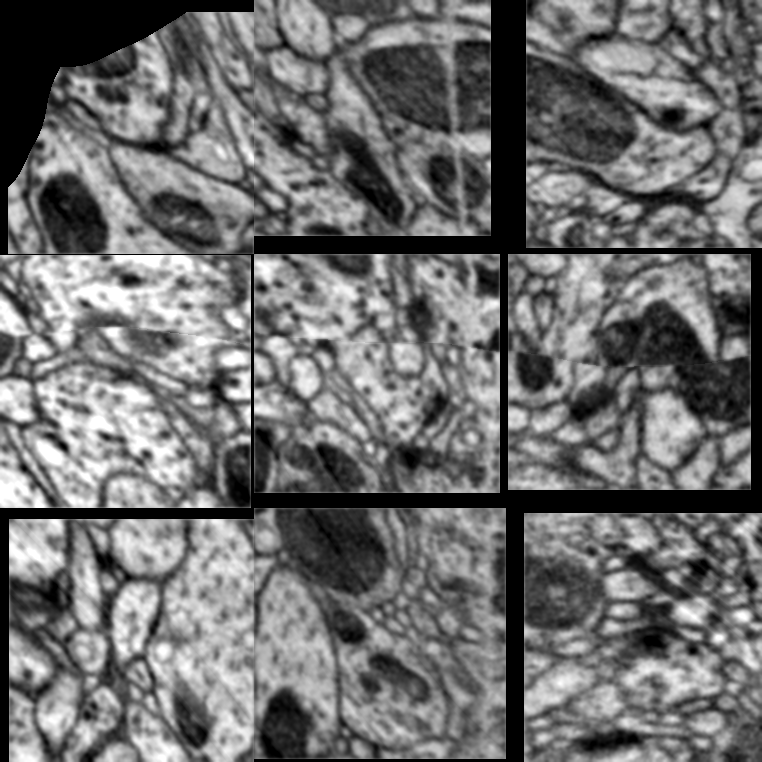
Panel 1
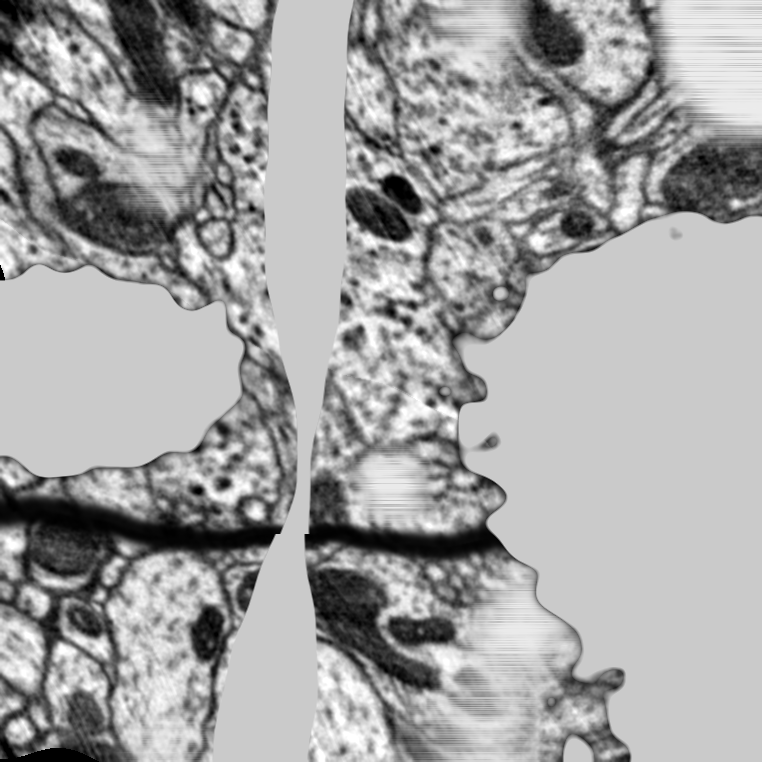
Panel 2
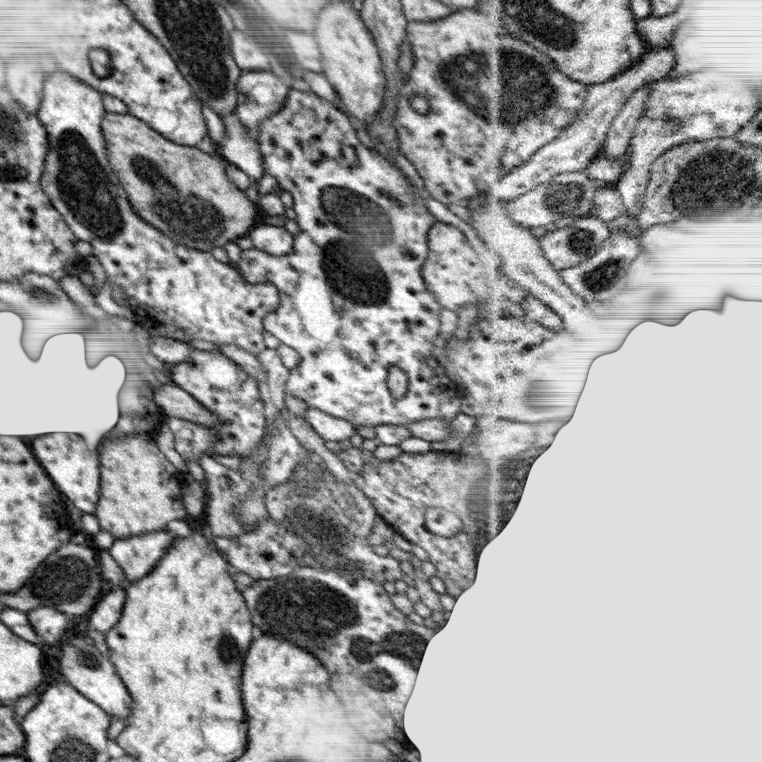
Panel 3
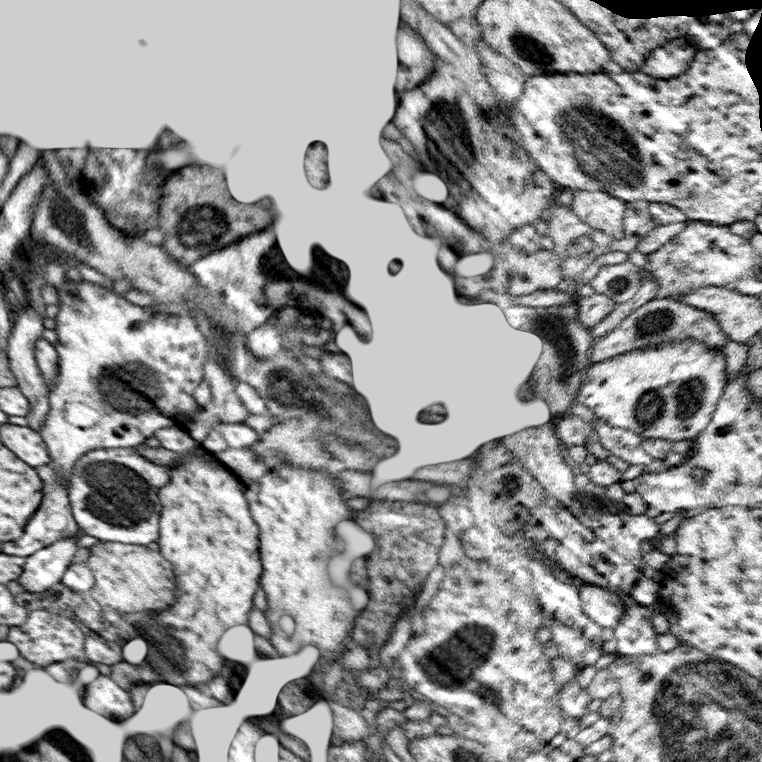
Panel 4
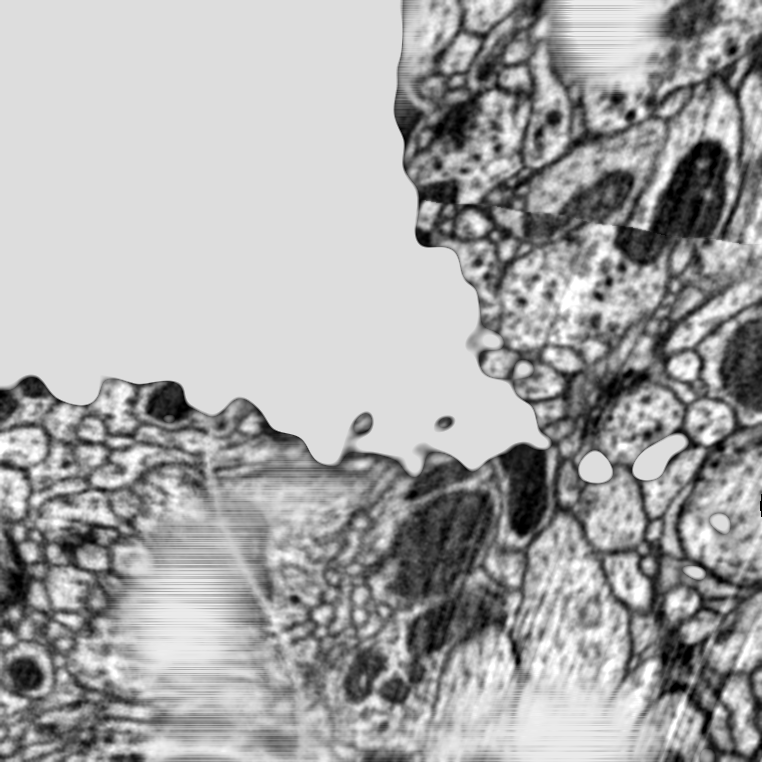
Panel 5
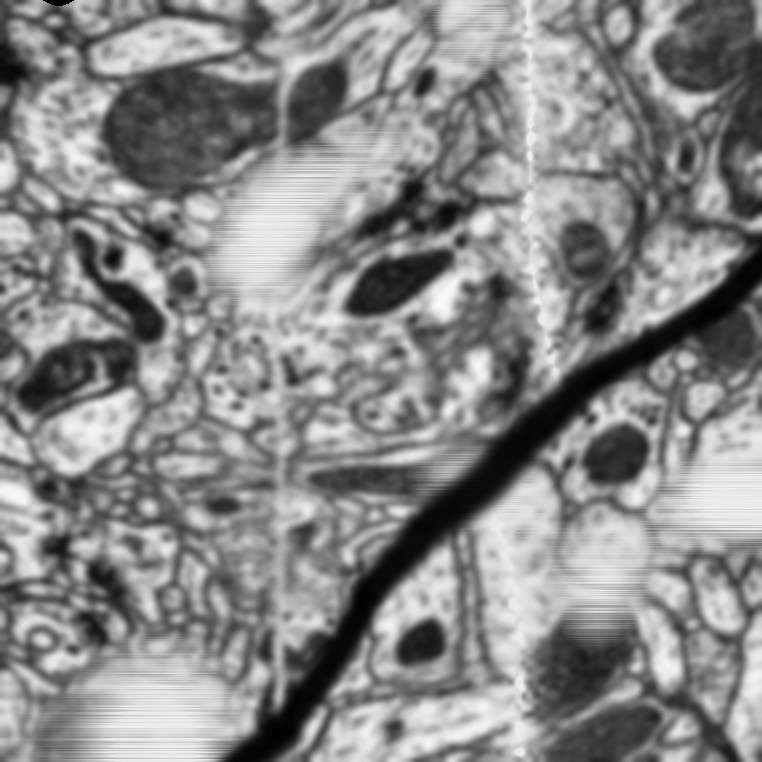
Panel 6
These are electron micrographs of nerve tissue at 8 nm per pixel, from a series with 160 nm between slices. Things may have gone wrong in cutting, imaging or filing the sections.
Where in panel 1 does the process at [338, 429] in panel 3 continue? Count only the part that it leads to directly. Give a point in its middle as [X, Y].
[306, 381]

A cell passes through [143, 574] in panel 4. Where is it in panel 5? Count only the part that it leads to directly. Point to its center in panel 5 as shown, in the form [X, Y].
[611, 510]

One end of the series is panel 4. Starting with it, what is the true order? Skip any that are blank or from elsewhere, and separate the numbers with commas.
4, 6, 1, 5, 3, 2

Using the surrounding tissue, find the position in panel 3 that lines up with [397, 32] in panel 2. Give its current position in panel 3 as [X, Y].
[386, 19]

